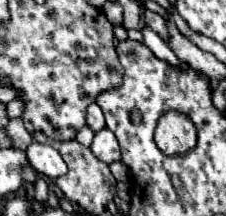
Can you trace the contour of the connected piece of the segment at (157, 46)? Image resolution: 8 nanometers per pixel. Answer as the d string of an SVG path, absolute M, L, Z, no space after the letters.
M144 27L144 29L142 29L142 35L144 35L144 45L146 45L158 59L166 59L166 63L170 63L172 67L188 69L188 67L174 55L174 51L166 45L166 41L162 41L160 35L156 35L150 27Z

